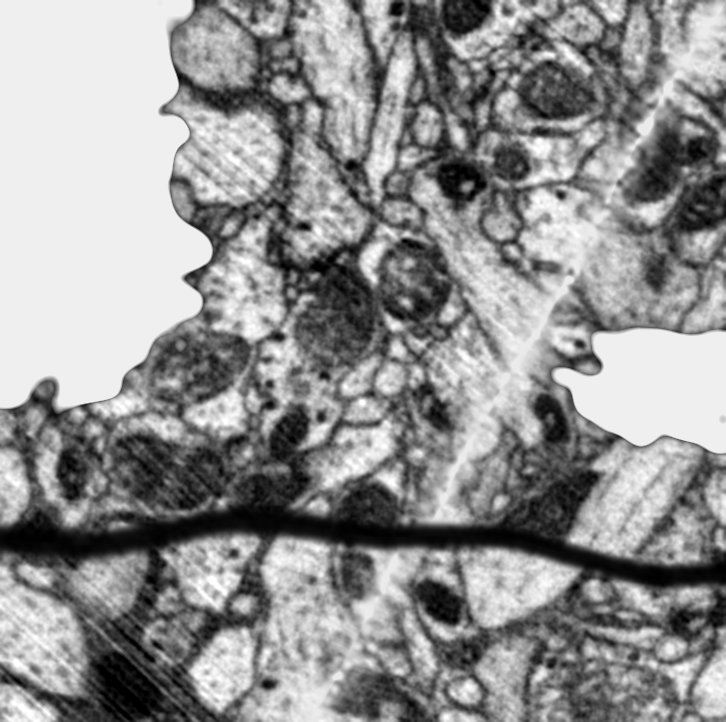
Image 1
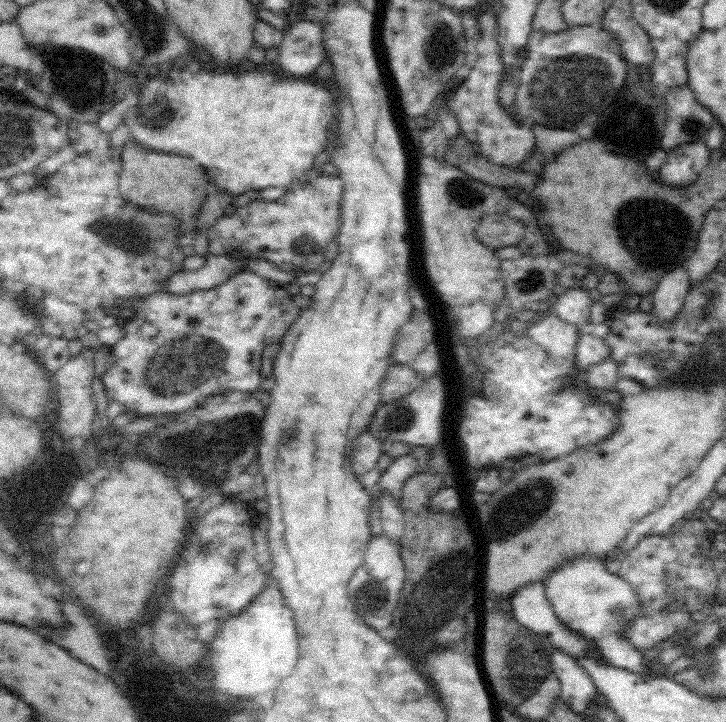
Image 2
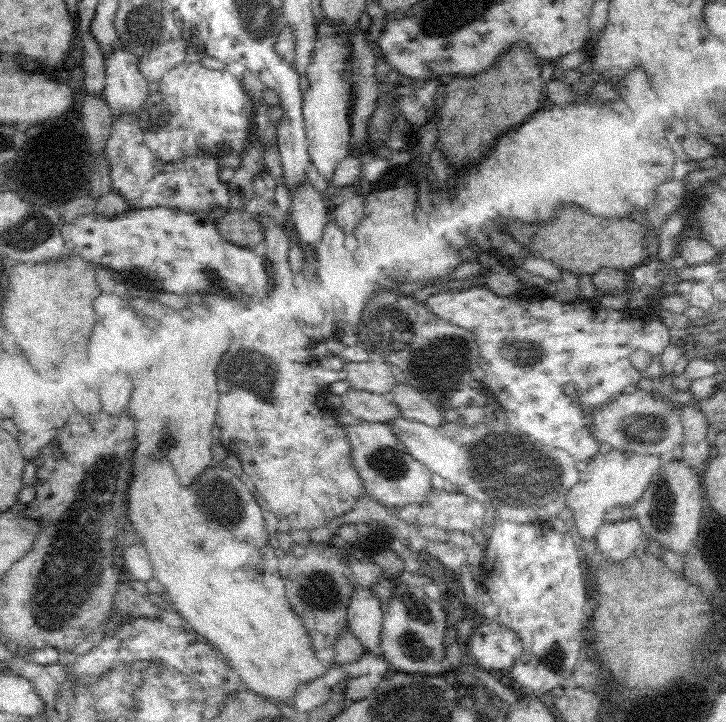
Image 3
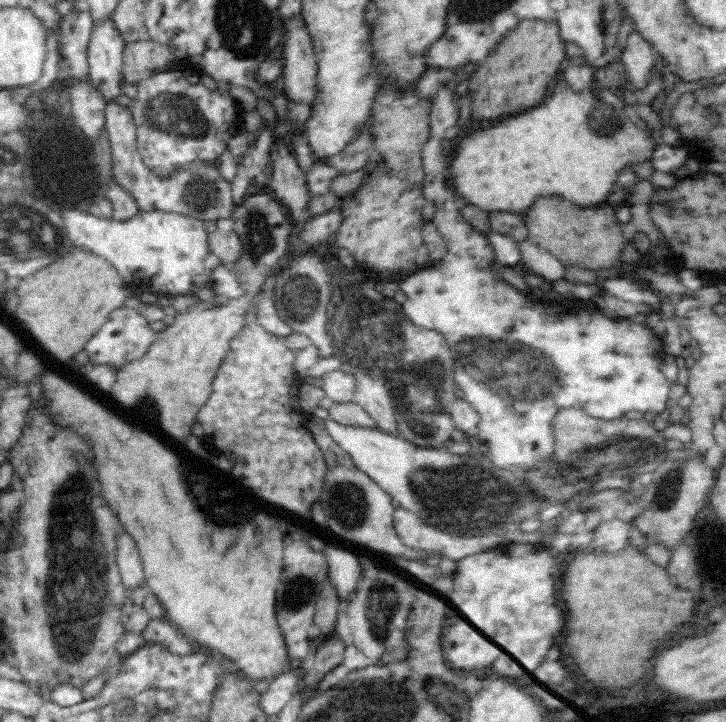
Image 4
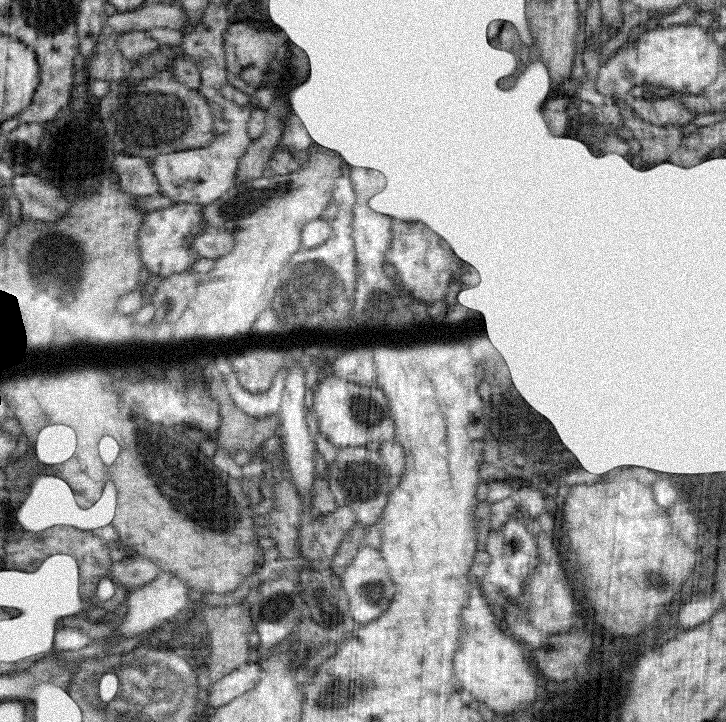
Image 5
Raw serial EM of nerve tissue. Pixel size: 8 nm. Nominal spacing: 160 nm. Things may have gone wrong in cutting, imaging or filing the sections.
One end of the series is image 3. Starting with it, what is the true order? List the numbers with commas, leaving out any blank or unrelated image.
3, 4, 1, 5, 2

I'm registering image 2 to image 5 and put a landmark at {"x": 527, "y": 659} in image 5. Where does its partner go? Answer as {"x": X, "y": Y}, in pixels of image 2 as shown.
{"x": 209, "y": 664}

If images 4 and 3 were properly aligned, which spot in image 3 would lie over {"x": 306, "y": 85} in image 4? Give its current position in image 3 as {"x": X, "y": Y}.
{"x": 305, "y": 73}

